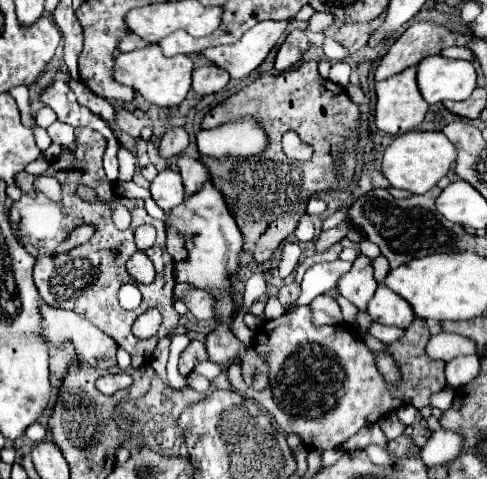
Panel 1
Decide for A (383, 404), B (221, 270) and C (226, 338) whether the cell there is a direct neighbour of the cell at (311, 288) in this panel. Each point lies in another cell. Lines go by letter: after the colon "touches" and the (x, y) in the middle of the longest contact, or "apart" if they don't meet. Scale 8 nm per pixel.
A: touches (295, 308)
B: apart
C: apart

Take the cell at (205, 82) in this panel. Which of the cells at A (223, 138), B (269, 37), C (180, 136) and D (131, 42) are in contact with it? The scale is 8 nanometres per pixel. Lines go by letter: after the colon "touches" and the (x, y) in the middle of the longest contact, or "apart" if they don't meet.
A: apart
B: touches (223, 69)
C: apart
D: apart

